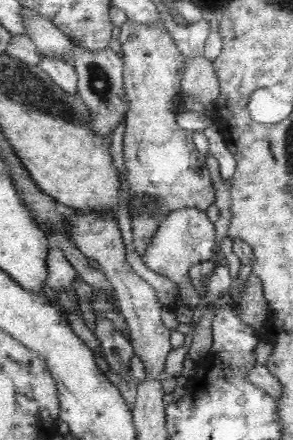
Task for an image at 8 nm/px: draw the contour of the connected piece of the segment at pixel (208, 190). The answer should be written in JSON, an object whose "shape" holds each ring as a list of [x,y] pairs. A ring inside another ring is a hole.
{"shape":[[[132,18],[125,19],[120,31],[120,45],[122,46],[122,62],[124,83],[129,109],[124,117],[125,133],[123,137],[123,160],[127,167],[126,182],[134,194],[134,214],[131,221],[134,239],[132,244],[141,255],[150,245],[150,240],[157,230],[158,224],[171,211],[195,207],[202,211],[214,203],[216,190],[212,186],[209,168],[205,164],[205,157],[194,147],[192,142],[193,131],[182,129],[178,125],[178,112],[182,110],[182,80],[184,76],[185,56],[179,51],[173,36],[168,32],[162,20],[154,20],[154,23],[139,23]],[[148,195],[158,195],[161,199],[162,215],[149,217],[138,210],[138,203]]]}

